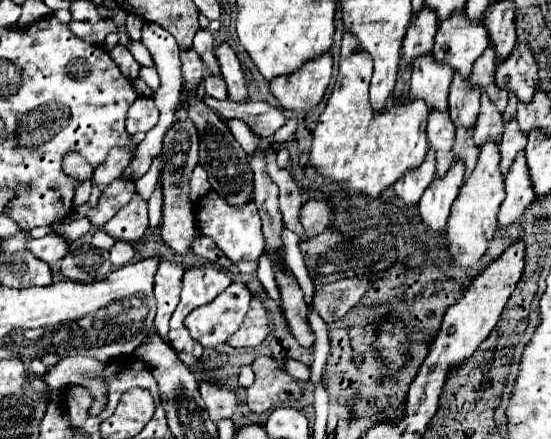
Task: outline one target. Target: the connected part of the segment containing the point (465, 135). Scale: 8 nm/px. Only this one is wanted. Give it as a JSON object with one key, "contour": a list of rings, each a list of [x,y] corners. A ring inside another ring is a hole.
{"contour":[[[468,128],[456,130],[456,144],[454,144],[454,154],[456,158],[462,158],[466,162],[466,172],[470,176],[470,172],[476,166],[478,160],[478,152],[480,148],[476,148],[476,144],[472,144],[472,132],[468,132]]]}

